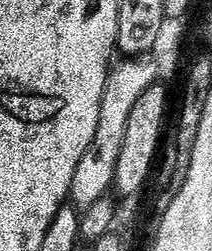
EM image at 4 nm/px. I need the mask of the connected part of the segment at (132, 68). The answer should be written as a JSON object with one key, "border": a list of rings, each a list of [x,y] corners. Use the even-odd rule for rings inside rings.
{"border":[[[129,58],[121,62],[125,64],[119,65],[118,68],[116,65],[109,73],[109,79],[105,82],[101,99],[99,126],[95,130],[95,138],[89,149],[83,154],[83,158],[79,158],[79,166],[75,166],[75,174],[69,187],[72,207],[78,210],[87,209],[93,206],[97,200],[106,197],[114,185],[113,174],[132,107],[155,82],[154,65],[149,62],[144,64],[145,62],[141,58]]]}

